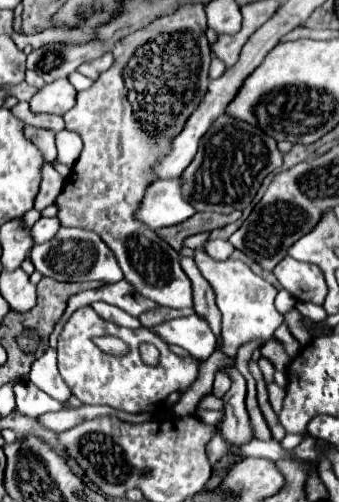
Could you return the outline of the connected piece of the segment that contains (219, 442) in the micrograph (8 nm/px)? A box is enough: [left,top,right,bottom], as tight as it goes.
[207,434,227,464]

